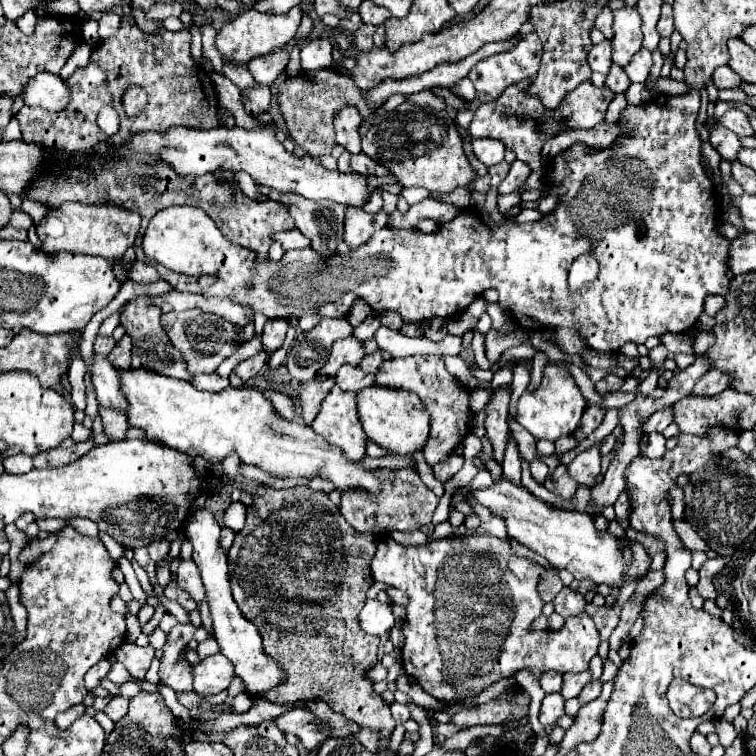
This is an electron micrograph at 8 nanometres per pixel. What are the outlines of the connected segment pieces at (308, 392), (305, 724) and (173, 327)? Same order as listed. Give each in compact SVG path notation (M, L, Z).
M334 379L330 381L308 381L308 383L302 383L298 393L300 393L300 407L302 407L302 419L306 425L310 425L316 415L318 415L318 409L320 409L320 403L322 399L326 397L326 393L334 387Z
M302 709L282 713L274 719L274 723L278 729L282 729L282 733L294 733L308 751L316 749L316 745L328 737L328 733L320 729L322 721L316 715L306 713Z
M198 309L182 311L182 313L170 311L162 315L162 327L168 333L172 345L182 353L190 373L214 373L216 367L234 351L232 345L236 341L236 329L230 321L222 317L206 315Z

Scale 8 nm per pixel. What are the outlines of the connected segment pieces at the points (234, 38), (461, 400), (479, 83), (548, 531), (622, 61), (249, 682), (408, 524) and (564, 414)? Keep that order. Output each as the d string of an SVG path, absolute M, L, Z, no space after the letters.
M292 7L284 15L272 15L272 13L260 13L256 9L248 9L240 13L236 19L226 23L218 35L216 35L216 49L222 53L222 59L232 65L248 65L250 59L266 55L274 49L284 47L288 41L294 39L298 27L300 27L302 11L300 7Z
M412 355L412 357L396 357L396 359L388 359L382 361L382 365L376 371L376 385L378 387L400 387L400 389L408 389L414 391L422 403L426 405L426 409L430 411L430 441L426 443L424 459L428 465L436 465L440 461L444 461L446 457L450 457L450 453L464 441L464 437L470 433L470 417L474 419L474 413L470 413L470 393L464 385L458 383L458 379L454 375L450 375L444 367L444 361L436 355Z
M528 33L514 45L510 51L490 55L478 61L472 71L470 79L476 91L484 91L496 99L506 87L534 77L540 67L540 39L536 33Z
M498 481L490 487L470 491L468 495L474 501L478 501L480 505L488 507L492 511L492 515L500 517L506 523L508 537L516 539L518 543L526 545L534 553L542 555L554 567L568 569L574 575L574 579L578 579L578 581L592 579L598 585L606 583L610 587L620 587L624 581L624 575L630 575L630 577L644 575L650 565L650 557L646 555L642 545L638 545L634 541L626 541L632 545L632 551L634 551L632 561L626 561L622 557L622 553L618 551L618 541L614 537L610 537L608 533L604 533L604 537L600 537L598 531L594 529L594 519L590 515L556 509L550 503L532 495L522 485L514 485L510 481Z
M622 7L614 11L614 37L612 37L612 61L624 67L642 47L640 15L636 7Z
M194 509L192 515L186 521L184 535L186 539L194 545L194 563L200 569L204 587L206 587L206 597L212 613L212 623L214 623L214 639L220 645L220 651L224 657L228 657L234 665L236 675L246 683L248 693L266 693L272 687L278 687L278 683L284 681L282 669L276 665L272 657L268 657L262 651L262 637L258 627L254 627L238 609L238 605L232 599L230 591L230 573L228 573L228 555L224 547L220 545L220 523L214 519L214 513L208 509Z
M386 469L386 489L378 497L366 497L366 493L342 493L340 513L346 521L360 533L372 533L378 539L390 535L392 531L418 531L432 523L438 497L422 483L416 469Z
M557 362L554 365L548 365L544 369L544 379L536 389L536 393L524 393L518 401L516 421L524 425L524 429L530 431L536 439L556 441L560 435L572 435L572 431L578 427L578 421L586 409L586 401L574 377L560 364L561 362Z

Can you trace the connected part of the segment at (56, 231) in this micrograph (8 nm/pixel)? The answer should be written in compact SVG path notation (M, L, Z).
M66 203L48 213L46 219L38 225L38 237L42 241L42 251L48 255L68 251L78 255L100 255L110 263L122 259L128 247L132 247L136 233L140 229L140 215L134 211L124 211L116 205L82 205Z

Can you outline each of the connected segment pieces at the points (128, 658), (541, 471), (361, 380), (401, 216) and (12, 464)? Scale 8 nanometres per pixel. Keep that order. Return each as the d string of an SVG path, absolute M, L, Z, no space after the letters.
M124 641L116 651L114 657L124 663L124 667L130 671L132 677L136 679L144 679L146 671L150 669L150 663L154 659L154 647L146 645L146 647L138 647L132 641Z
M536 459L530 463L530 473L538 483L544 483L548 477L548 465L542 459Z
M342 365L336 373L336 385L342 389L342 391L362 391L370 385L374 385L374 375L370 373L364 373L362 369L354 367L354 365Z
M426 197L424 201L412 205L406 213L394 211L388 219L390 227L400 227L400 229L414 229L418 227L418 223L422 219L434 219L436 223L444 223L444 221L452 221L456 215L460 213L460 209L456 205L448 205L448 203L440 203L434 201L432 197Z
M18 453L18 455L12 455L12 457L4 459L4 469L10 471L10 473L26 473L32 467L34 467L34 457L32 455Z

